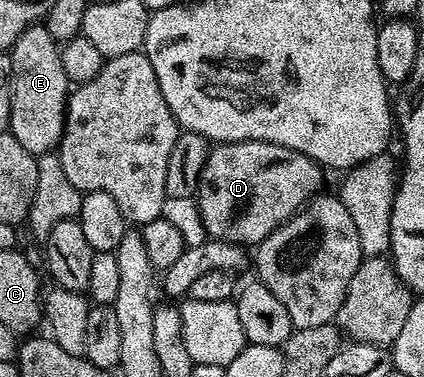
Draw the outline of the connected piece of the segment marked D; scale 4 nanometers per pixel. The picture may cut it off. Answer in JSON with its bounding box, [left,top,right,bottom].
[194,141,325,245]

